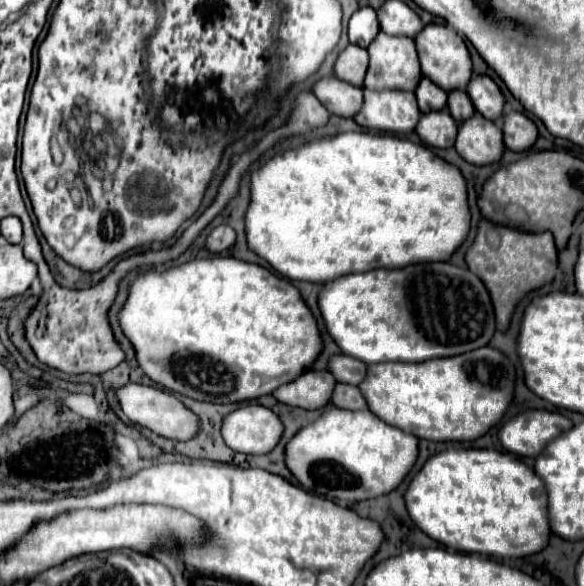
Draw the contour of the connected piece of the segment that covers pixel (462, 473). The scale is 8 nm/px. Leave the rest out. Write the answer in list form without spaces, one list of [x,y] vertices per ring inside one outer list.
[[[448,449],[434,455],[412,479],[406,507],[426,535],[462,553],[526,557],[540,553],[552,533],[542,479],[512,453],[496,449]]]

